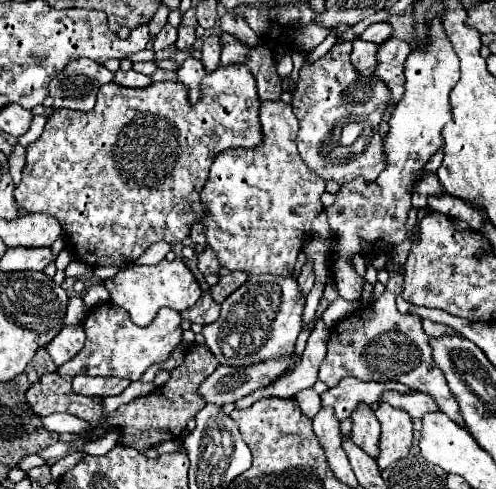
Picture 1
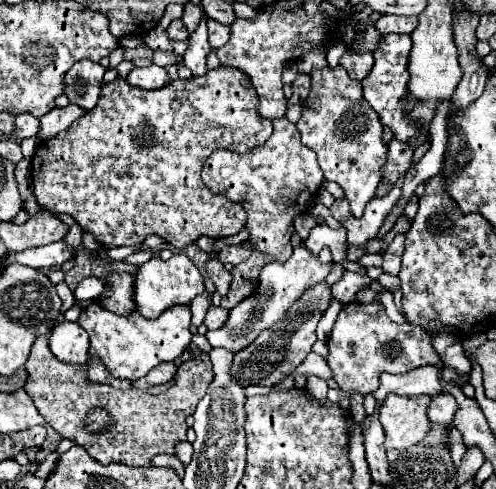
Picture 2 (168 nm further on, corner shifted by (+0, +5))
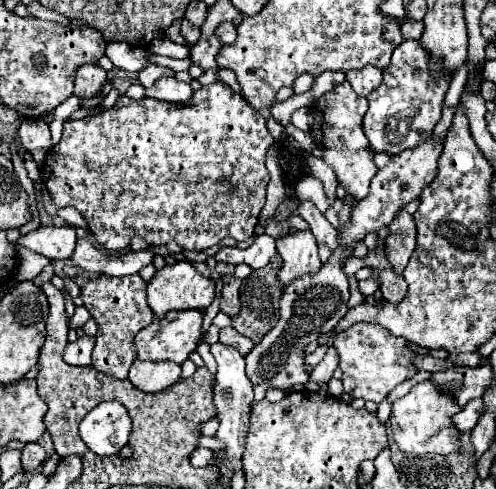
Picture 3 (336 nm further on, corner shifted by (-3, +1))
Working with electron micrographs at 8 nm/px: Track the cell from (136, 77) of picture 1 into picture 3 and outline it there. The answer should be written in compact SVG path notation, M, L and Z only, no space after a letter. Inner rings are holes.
M161 78L155 82L155 86L147 88L145 92L149 98L173 102L173 104L187 104L193 96L193 88L177 78Z

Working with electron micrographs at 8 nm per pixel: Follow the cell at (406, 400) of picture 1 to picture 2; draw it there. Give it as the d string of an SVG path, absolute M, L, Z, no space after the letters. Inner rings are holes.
M440 394L440 396L430 396L428 404L428 418L434 424L450 424L452 416L456 412L456 400L450 394Z

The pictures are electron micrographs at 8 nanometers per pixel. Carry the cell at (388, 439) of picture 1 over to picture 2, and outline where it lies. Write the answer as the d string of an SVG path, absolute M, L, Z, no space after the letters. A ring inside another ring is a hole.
M388 396L380 406L380 422L386 432L386 450L404 450L418 444L430 430L426 406L430 396Z

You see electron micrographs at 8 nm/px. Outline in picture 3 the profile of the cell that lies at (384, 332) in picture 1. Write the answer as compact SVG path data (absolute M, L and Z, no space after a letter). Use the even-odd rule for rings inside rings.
M355 324L345 332L335 336L333 346L339 352L339 368L343 370L343 390L351 398L363 398L381 402L397 384L409 380L417 374L417 368L411 364L413 352L407 348L407 340L393 336L387 328L379 328L379 324Z

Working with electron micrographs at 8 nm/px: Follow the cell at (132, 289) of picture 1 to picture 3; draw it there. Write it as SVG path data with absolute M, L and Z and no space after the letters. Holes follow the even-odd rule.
M175 262L175 264L167 264L165 268L161 268L153 280L149 280L147 284L147 302L155 314L155 318L163 318L169 310L203 310L207 308L215 298L215 282L203 274L199 274L191 262Z

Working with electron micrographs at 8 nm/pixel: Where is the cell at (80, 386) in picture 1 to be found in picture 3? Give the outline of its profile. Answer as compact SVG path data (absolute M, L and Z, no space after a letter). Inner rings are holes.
M139 274L131 276L95 276L81 288L83 306L89 310L93 320L97 322L97 344L93 350L93 366L99 372L111 374L119 380L127 378L131 364L135 362L135 334L153 322L153 312L147 304L145 296L147 282Z

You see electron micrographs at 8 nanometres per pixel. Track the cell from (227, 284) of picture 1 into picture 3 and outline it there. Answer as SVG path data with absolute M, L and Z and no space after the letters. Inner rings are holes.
M273 256L265 268L253 270L249 278L241 284L241 314L233 318L233 326L243 336L251 338L255 344L263 340L263 336L277 324L279 320L279 298L283 292L283 284L279 284L279 268L283 266L281 256Z

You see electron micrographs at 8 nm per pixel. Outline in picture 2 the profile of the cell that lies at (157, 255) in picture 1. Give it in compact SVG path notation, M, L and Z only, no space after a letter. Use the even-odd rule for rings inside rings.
M88 276L78 284L78 288L74 290L74 296L78 300L96 300L98 296L104 294L104 290L108 290L106 280L96 278L96 276Z

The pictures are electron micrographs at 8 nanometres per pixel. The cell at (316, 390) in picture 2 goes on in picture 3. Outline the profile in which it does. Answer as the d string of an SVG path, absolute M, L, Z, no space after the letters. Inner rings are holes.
M329 346L327 352L325 352L325 358L313 368L313 372L311 372L311 382L307 382L305 388L307 388L307 390L315 390L321 382L327 382L327 380L333 376L333 372L335 372L337 366L339 366L339 356L337 356L337 352L335 352L335 346Z

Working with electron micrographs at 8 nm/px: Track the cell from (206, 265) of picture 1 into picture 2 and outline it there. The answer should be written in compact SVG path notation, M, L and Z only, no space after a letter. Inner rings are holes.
M212 256L212 258L208 260L208 264L206 264L206 272L208 272L210 280L214 282L216 290L224 296L226 290L228 290L228 286L230 286L230 280L232 280L230 272L222 266L222 262L220 262L216 256Z

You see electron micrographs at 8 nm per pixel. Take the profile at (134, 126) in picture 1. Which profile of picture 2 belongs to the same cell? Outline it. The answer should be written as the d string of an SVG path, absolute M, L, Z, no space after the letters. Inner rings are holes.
M228 66L208 70L198 78L168 82L158 90L134 88L124 78L116 78L102 86L96 108L88 110L54 138L40 142L32 158L32 194L50 212L72 216L80 228L108 248L140 244L148 234L156 234L176 248L184 248L200 236L234 236L246 222L244 208L214 194L200 180L200 172L216 148L244 154L270 138L272 122L258 116L256 104L258 96L248 76Z

